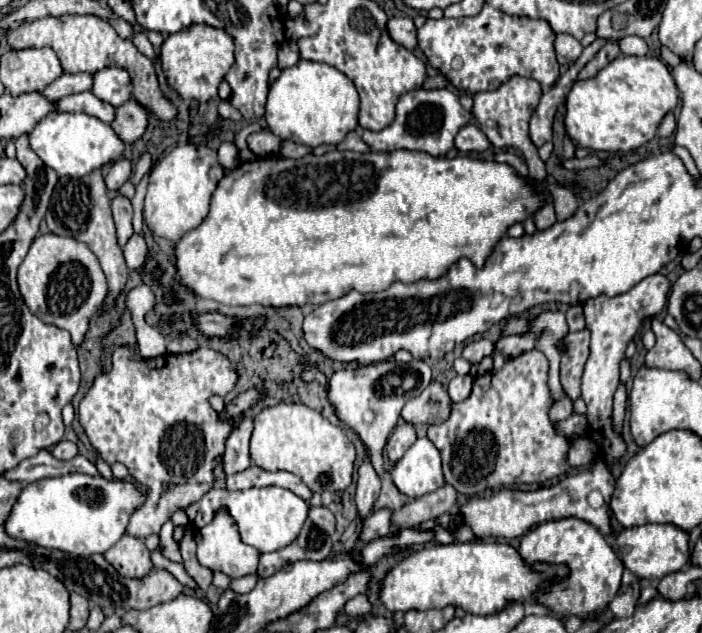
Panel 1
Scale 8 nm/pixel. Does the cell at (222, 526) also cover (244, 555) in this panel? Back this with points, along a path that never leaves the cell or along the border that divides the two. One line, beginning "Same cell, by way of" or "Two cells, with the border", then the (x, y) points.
Same cell, by way of (227, 545)

